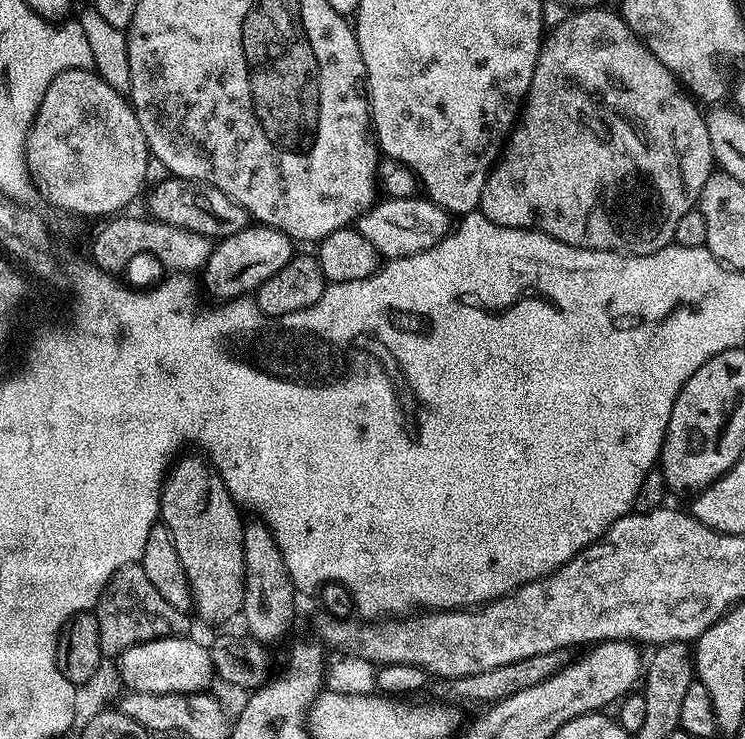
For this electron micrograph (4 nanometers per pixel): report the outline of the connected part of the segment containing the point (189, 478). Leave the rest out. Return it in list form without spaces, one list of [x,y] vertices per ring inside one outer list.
[[[203,455],[184,456],[167,469],[160,486],[159,519],[169,528],[174,547],[184,567],[184,573],[192,587],[192,608],[208,624],[224,624],[244,606],[244,537],[245,521],[240,520],[241,509],[226,486],[220,480],[219,472],[210,467]]]

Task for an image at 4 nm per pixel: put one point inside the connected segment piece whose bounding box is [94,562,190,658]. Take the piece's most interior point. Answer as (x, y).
(130, 611)

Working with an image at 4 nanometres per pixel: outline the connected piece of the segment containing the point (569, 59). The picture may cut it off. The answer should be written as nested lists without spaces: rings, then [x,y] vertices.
[[[595,6],[573,11],[566,18],[566,22],[562,22],[562,26],[551,29],[545,35],[540,45],[538,62],[534,66],[534,78],[530,82],[530,90],[501,151],[500,159],[492,165],[492,171],[486,178],[486,186],[482,186],[482,198],[478,211],[498,226],[531,228],[575,248],[620,252],[624,256],[645,256],[654,254],[665,248],[667,244],[673,243],[674,230],[678,227],[678,221],[699,205],[702,186],[706,186],[714,171],[710,150],[710,130],[705,113],[703,111],[700,113],[701,105],[689,95],[675,74],[666,70],[666,66],[658,62],[658,58],[654,58],[654,54],[644,45],[644,41],[639,40],[630,30],[623,16],[615,11],[612,12]]]

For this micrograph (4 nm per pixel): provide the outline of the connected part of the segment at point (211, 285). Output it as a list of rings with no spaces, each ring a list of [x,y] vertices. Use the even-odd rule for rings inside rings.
[[[259,222],[244,227],[233,236],[226,236],[221,239],[213,247],[210,258],[202,270],[204,288],[210,295],[217,296],[217,301],[220,302],[247,297],[249,294],[255,293],[256,289],[262,286],[262,282],[266,282],[266,278],[274,278],[274,274],[278,274],[278,270],[282,270],[282,266],[286,266],[286,262],[292,260],[294,255],[292,248],[294,248],[294,241],[284,232],[278,231],[277,228],[269,228],[268,225]]]

